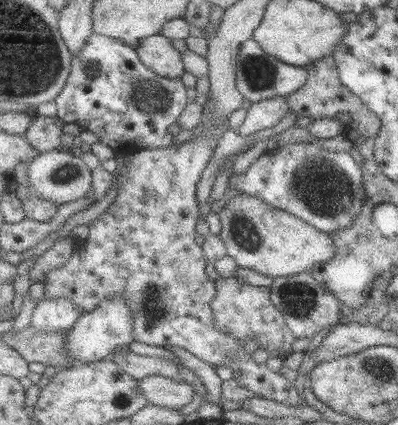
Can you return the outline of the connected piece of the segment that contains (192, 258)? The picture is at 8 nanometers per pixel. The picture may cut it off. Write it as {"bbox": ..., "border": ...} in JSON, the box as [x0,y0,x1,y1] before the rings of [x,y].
{"bbox":[45,97,303,406],"border":[[[210,97],[204,104],[204,118],[200,124],[202,131],[193,140],[183,145],[163,148],[141,149],[127,155],[122,185],[117,190],[113,203],[105,213],[91,223],[87,245],[83,249],[78,243],[74,256],[65,266],[48,274],[45,282],[45,300],[67,298],[73,300],[83,313],[97,310],[106,300],[125,298],[127,306],[134,312],[134,335],[137,342],[155,346],[176,345],[190,351],[209,365],[225,366],[233,370],[233,376],[257,397],[265,397],[277,402],[297,406],[303,402],[297,388],[283,374],[275,373],[264,364],[253,360],[253,356],[243,351],[243,344],[230,334],[223,334],[214,327],[211,302],[217,296],[216,281],[207,276],[205,268],[209,264],[204,248],[197,244],[198,220],[203,216],[201,204],[197,203],[197,184],[205,174],[211,156],[219,147],[221,137],[229,130],[229,118],[220,123],[214,121],[214,102]]]}

